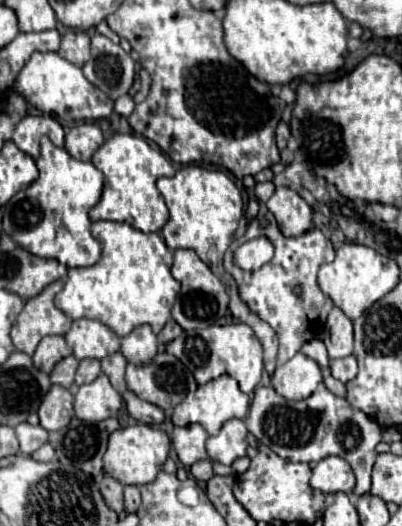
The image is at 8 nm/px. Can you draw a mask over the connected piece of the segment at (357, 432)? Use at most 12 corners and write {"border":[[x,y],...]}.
{"border":[[321,384],[257,388],[247,430],[289,462],[339,456],[371,488],[381,428]]}

